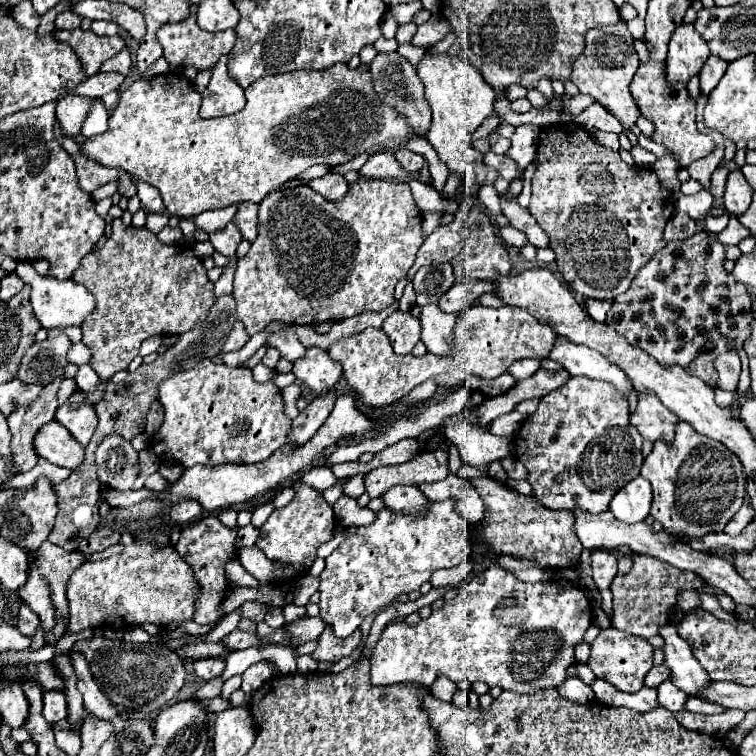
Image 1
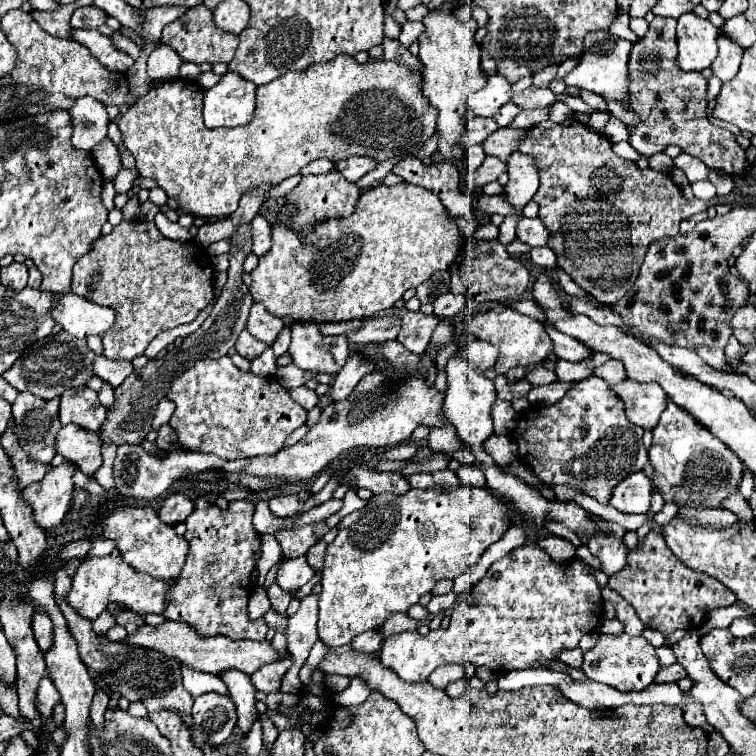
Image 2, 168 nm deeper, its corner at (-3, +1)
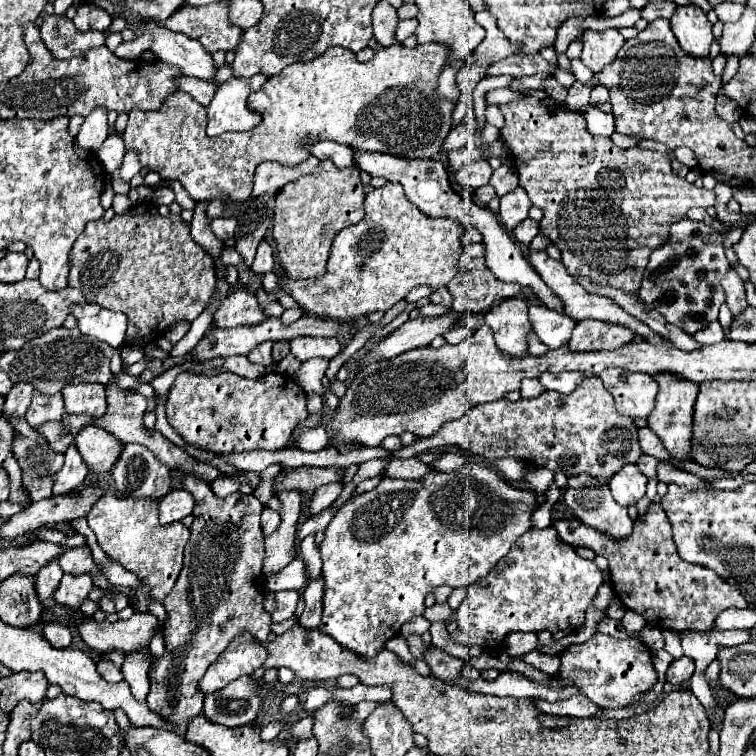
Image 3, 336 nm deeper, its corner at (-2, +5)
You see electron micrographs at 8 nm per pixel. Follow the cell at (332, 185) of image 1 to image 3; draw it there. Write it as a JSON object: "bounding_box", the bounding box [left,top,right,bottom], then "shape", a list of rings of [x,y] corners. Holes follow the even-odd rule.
{"bounding_box":[273,161,365,279],"shape":[[[321,161],[313,173],[299,177],[277,193],[273,239],[277,259],[289,277],[309,279],[325,273],[333,235],[363,219],[363,199],[365,187],[359,179],[359,169],[337,169],[331,161]]]}

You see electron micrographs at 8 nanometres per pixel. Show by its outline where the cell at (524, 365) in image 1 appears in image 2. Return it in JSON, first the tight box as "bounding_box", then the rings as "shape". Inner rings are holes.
{"bounding_box":[526,367,556,387],"shape":[[[536,367],[534,371],[528,373],[526,381],[530,381],[534,387],[536,385],[548,385],[548,383],[554,383],[556,381],[556,373],[550,371],[550,369],[542,369],[542,367]]]}

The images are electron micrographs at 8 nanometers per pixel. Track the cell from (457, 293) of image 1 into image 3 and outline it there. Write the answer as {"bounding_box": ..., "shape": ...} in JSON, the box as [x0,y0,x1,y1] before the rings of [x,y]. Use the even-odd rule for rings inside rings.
{"bounding_box":[431,287,453,311],"shape":[[[439,287],[431,297],[431,303],[437,303],[437,305],[445,305],[447,311],[451,311],[451,303],[453,303],[453,297],[451,293],[445,289],[445,287]]]}

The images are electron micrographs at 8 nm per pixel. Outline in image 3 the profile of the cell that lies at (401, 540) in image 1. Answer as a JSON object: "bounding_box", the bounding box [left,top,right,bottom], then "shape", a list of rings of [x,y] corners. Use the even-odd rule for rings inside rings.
{"bounding_box":[321,461,537,659],"shape":[[[471,461],[455,473],[431,471],[419,481],[383,477],[381,483],[361,497],[347,501],[331,519],[321,543],[323,559],[323,619],[321,633],[329,633],[339,645],[371,659],[385,641],[395,637],[401,625],[425,611],[425,597],[439,585],[467,587],[485,577],[511,545],[529,531],[537,499],[531,489],[509,485],[495,469],[487,467],[487,489],[471,477]]]}

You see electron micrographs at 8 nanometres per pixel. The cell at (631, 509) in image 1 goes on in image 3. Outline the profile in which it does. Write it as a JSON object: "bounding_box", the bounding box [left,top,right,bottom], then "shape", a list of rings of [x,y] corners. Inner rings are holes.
{"bounding_box":[609,465,647,507],"shape":[[[625,465],[609,481],[609,489],[615,501],[623,507],[637,505],[637,501],[645,495],[645,485],[647,477],[637,469],[637,465]]]}

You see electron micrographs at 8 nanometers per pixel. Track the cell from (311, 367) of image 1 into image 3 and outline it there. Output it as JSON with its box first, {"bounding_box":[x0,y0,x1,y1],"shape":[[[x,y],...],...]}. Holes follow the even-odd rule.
{"bounding_box":[291,337,341,363],"shape":[[[295,337],[291,343],[291,353],[303,363],[315,357],[333,359],[341,351],[341,343],[331,337]]]}

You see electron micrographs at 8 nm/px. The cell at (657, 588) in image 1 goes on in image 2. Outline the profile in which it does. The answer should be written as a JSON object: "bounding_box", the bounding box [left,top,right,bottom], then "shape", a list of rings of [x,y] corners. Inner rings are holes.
{"bounding_box":[608,531,738,635],"shape":[[[654,531],[638,541],[636,549],[628,553],[624,569],[620,569],[608,585],[634,607],[636,615],[646,627],[656,629],[664,635],[670,635],[676,629],[696,629],[712,609],[734,605],[738,601],[736,595],[718,579],[686,569],[686,565],[682,565],[682,561],[678,561],[674,553],[670,553],[664,537]]]}

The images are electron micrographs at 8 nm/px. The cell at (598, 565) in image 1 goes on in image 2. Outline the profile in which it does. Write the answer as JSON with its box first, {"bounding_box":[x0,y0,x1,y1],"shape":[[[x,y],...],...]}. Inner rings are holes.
{"bounding_box":[588,531,628,575],"shape":[[[598,531],[596,535],[590,537],[588,549],[594,557],[598,557],[602,561],[606,575],[614,575],[616,571],[620,571],[626,565],[628,549],[626,549],[624,541],[612,533]]]}

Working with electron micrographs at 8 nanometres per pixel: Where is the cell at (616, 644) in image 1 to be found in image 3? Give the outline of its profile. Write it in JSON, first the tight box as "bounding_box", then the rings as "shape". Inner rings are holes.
{"bounding_box":[561,633,657,707],"shape":[[[595,633],[589,641],[581,645],[571,645],[569,651],[561,655],[561,677],[575,683],[585,697],[589,697],[599,707],[625,707],[633,699],[637,699],[639,693],[645,693],[651,689],[651,685],[657,679],[657,673],[651,663],[651,651],[649,647],[635,639],[615,639],[603,633]]]}

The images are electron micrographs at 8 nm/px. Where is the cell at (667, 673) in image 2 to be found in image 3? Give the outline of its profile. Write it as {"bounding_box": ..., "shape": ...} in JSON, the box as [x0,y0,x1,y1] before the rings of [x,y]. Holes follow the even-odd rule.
{"bounding_box":[667,657,695,683],"shape":[[[681,657],[681,659],[675,659],[669,669],[667,669],[667,681],[669,683],[683,683],[683,681],[689,681],[691,675],[695,671],[695,663],[693,659],[689,657]]]}

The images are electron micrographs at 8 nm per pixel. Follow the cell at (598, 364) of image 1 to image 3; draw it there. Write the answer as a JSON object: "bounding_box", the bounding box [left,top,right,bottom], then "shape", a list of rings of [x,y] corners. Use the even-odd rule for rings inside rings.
{"bounding_box":[529,305,575,349],"shape":[[[531,305],[529,307],[529,321],[533,325],[535,335],[549,347],[559,349],[561,345],[569,343],[571,331],[575,329],[575,321],[561,311],[549,309],[545,305]]]}

